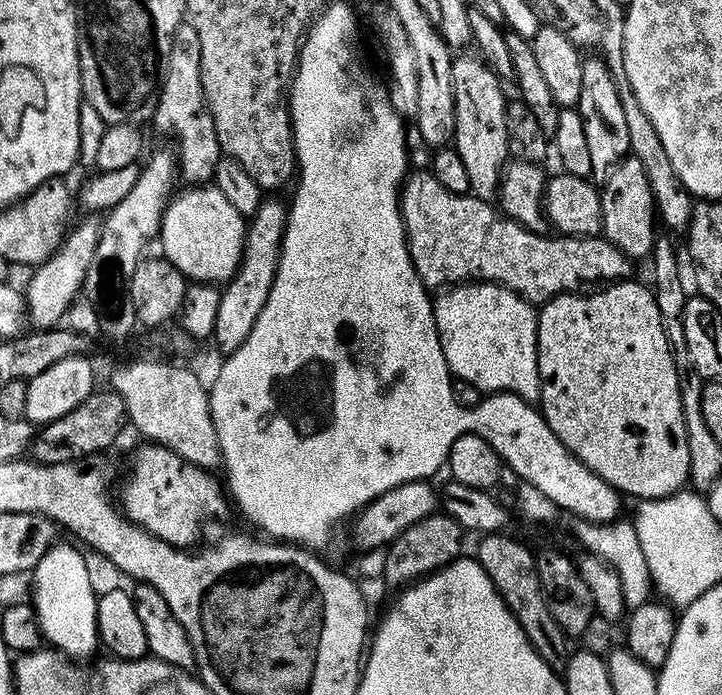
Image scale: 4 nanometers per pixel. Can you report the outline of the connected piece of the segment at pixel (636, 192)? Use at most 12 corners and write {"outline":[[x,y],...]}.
{"outline":[[629,155],[600,188],[602,235],[633,262],[651,257],[657,208]]}

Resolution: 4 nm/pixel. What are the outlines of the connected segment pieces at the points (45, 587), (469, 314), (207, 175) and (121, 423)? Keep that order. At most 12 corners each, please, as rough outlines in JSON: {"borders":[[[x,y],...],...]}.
{"borders":[[[57,542],[30,579],[43,639],[98,648],[85,553]],[[500,284],[441,291],[455,379],[539,401],[538,312]],[[194,26],[174,30],[154,117],[188,186],[222,159]],[[92,391],[35,433],[31,459],[107,453],[126,428],[124,399]]]}

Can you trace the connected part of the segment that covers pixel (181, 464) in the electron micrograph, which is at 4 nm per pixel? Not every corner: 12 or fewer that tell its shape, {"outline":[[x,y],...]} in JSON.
{"outline":[[155,442],[134,456],[120,506],[175,548],[230,508],[211,471]]}

